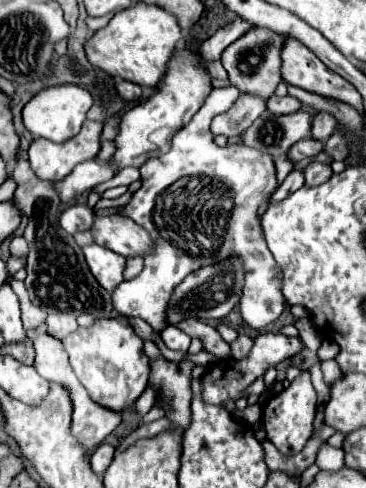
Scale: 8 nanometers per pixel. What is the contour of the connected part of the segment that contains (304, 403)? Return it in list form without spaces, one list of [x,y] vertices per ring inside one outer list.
[[[301,371],[301,375],[279,395],[273,395],[263,405],[263,423],[267,429],[267,439],[279,449],[283,455],[293,455],[303,449],[307,439],[313,431],[313,417],[315,417],[315,389],[311,385],[309,371]]]

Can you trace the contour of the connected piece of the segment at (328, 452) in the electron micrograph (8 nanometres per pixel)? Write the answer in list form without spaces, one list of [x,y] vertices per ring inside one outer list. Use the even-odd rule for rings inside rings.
[[[325,443],[321,449],[319,449],[319,455],[317,455],[317,465],[319,469],[323,471],[339,471],[343,469],[343,449],[335,449],[331,447],[329,443]]]

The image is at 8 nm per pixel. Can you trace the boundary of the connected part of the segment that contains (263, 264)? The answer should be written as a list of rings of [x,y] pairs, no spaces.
[[[235,87],[213,89],[201,105],[201,109],[193,115],[193,119],[173,137],[171,149],[159,157],[147,159],[147,163],[141,167],[143,189],[133,193],[129,205],[121,209],[121,215],[131,217],[135,223],[149,231],[149,235],[155,239],[155,253],[145,257],[145,269],[141,271],[141,275],[117,285],[117,289],[113,291],[113,307],[125,317],[145,319],[151,327],[155,327],[155,331],[163,331],[167,327],[165,311],[169,307],[173,289],[197,267],[219,263],[229,255],[237,255],[245,263],[245,287],[241,297],[243,321],[253,329],[265,329],[271,323],[275,323],[283,311],[285,299],[281,295],[281,285],[275,279],[277,269],[263,239],[263,229],[255,217],[259,203],[269,199],[277,187],[273,159],[245,145],[217,147],[213,143],[213,133],[209,129],[213,117],[227,111],[237,101],[237,97],[239,91]]]

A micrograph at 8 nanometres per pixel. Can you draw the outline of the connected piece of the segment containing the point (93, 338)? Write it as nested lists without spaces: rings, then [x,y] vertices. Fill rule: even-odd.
[[[115,317],[97,319],[91,327],[79,327],[63,339],[63,347],[69,353],[75,375],[95,403],[101,403],[113,411],[123,411],[145,391],[151,361],[143,351],[143,339],[135,335],[125,317],[119,321]]]

